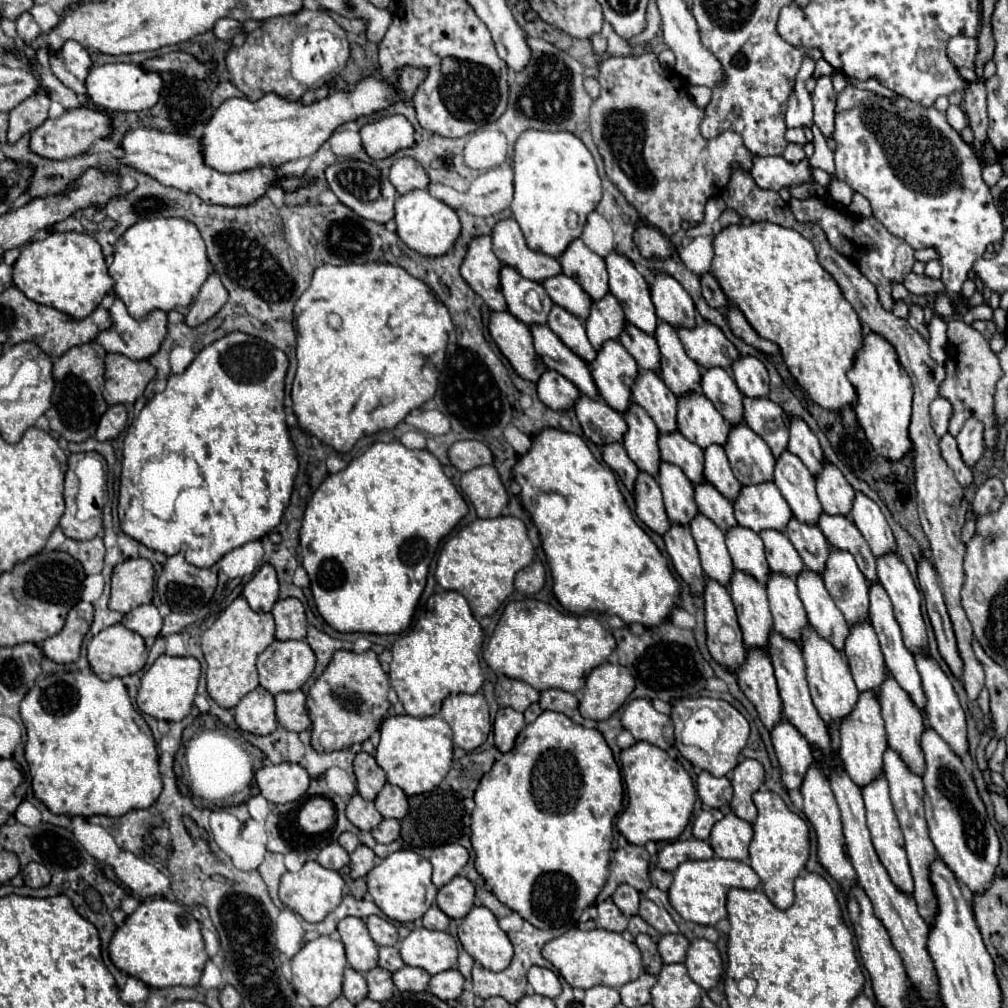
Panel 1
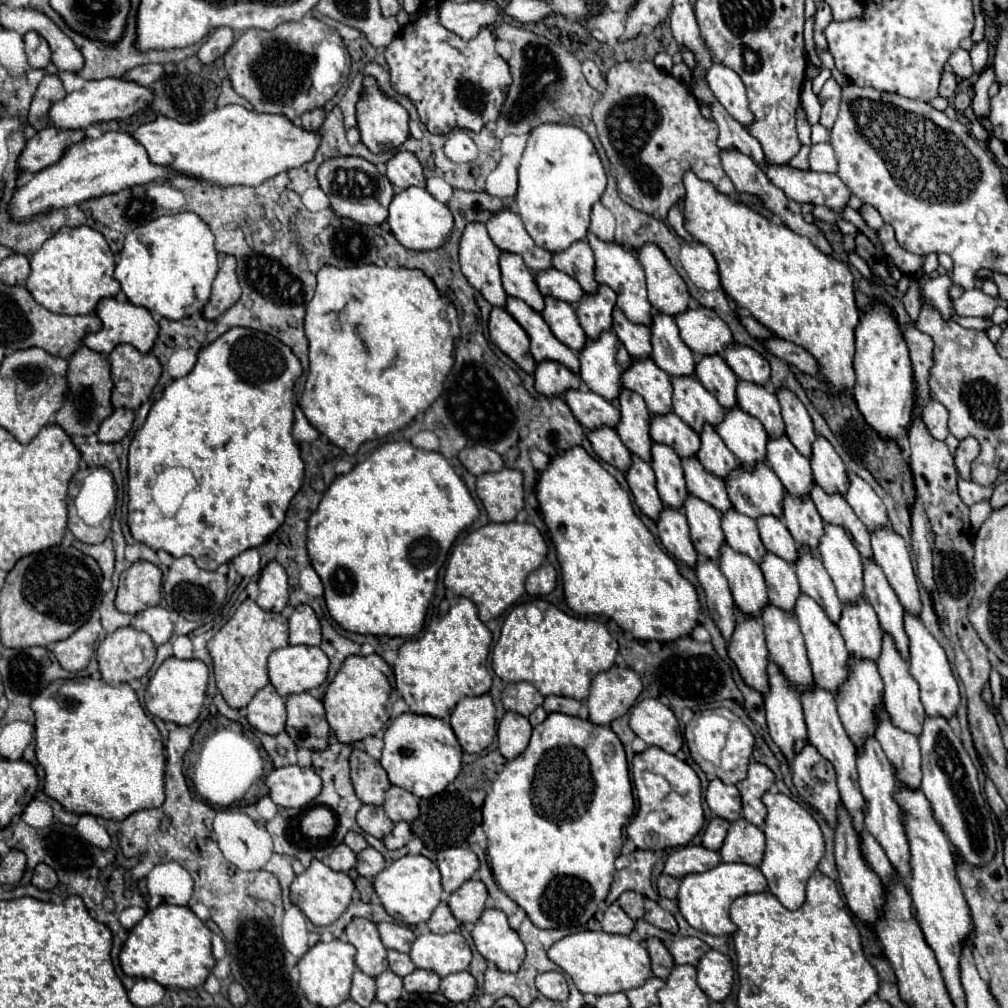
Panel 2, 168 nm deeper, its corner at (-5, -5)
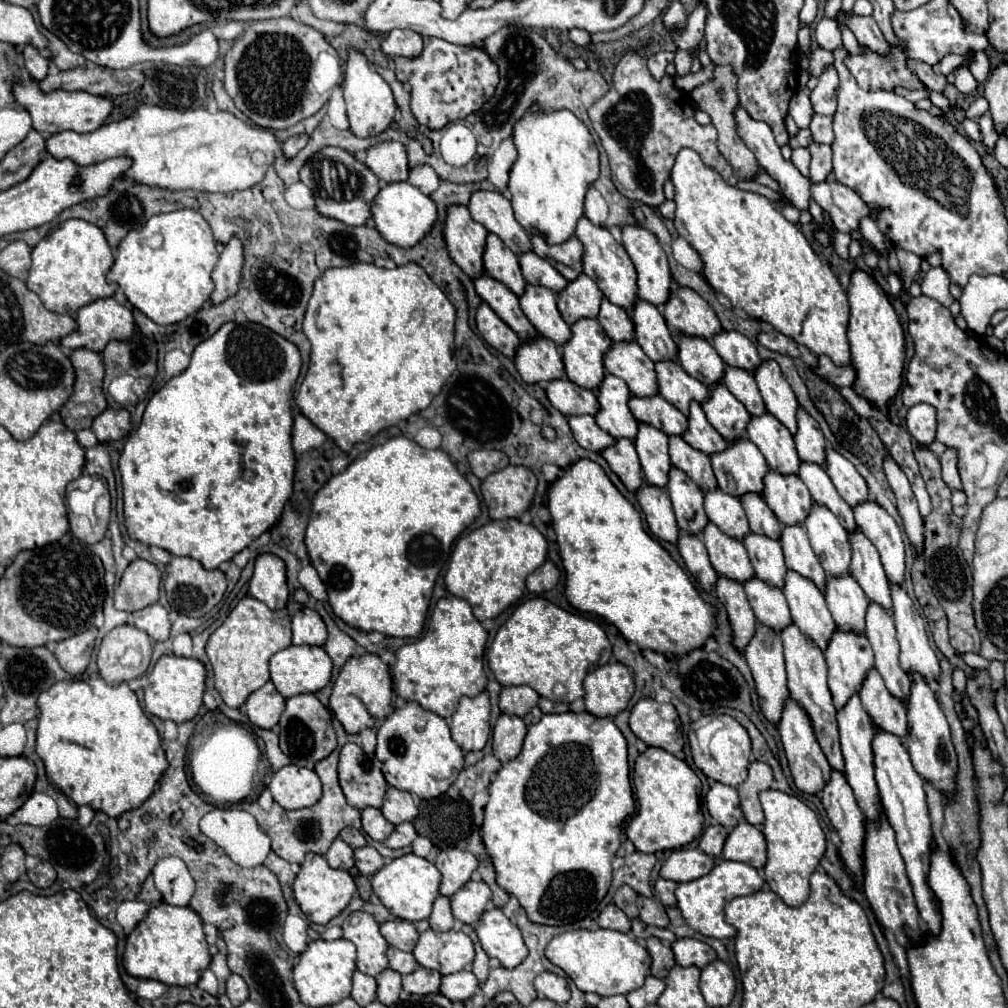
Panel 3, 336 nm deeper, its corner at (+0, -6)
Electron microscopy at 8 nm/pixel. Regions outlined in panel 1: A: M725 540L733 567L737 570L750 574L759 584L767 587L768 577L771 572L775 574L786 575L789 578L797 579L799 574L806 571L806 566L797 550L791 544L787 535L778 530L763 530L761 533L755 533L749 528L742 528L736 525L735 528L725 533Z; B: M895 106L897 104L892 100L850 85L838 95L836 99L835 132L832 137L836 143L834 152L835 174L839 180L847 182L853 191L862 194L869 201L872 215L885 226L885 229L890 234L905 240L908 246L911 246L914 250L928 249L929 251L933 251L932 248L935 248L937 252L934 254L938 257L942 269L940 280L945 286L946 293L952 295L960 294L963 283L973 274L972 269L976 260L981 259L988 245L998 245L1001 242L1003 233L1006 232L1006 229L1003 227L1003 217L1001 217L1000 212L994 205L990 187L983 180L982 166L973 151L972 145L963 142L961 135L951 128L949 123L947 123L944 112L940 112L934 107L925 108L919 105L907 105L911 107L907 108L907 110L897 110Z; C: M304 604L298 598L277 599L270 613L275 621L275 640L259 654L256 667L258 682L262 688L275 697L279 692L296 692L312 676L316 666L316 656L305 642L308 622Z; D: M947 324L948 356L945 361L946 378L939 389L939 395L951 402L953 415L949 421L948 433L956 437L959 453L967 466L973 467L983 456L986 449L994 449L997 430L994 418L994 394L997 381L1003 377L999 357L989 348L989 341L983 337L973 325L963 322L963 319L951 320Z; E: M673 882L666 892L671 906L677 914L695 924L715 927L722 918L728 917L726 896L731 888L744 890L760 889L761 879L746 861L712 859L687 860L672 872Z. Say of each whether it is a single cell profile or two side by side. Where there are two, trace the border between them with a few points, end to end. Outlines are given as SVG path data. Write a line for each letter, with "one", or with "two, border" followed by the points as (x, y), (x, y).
A: two, border (758, 533), (757, 535), (762, 541), (765, 558), (771, 571)
B: one
C: two, border (275, 639), (290, 639), (304, 639)
D: two, border (956, 436), (963, 423), (969, 417), (974, 416), (984, 426), (983, 442), (986, 448)
E: one

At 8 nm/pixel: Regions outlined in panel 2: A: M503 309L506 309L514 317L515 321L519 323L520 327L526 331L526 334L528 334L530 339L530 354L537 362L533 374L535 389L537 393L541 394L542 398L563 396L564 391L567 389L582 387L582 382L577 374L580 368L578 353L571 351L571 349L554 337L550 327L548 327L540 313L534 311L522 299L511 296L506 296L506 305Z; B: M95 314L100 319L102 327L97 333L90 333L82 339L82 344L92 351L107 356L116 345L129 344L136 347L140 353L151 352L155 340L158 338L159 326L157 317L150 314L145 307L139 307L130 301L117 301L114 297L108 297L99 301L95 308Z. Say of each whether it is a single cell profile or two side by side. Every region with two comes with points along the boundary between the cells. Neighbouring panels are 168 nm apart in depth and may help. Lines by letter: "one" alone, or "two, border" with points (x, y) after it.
A: two, border (537, 362), (540, 360), (557, 360), (576, 374)
B: one

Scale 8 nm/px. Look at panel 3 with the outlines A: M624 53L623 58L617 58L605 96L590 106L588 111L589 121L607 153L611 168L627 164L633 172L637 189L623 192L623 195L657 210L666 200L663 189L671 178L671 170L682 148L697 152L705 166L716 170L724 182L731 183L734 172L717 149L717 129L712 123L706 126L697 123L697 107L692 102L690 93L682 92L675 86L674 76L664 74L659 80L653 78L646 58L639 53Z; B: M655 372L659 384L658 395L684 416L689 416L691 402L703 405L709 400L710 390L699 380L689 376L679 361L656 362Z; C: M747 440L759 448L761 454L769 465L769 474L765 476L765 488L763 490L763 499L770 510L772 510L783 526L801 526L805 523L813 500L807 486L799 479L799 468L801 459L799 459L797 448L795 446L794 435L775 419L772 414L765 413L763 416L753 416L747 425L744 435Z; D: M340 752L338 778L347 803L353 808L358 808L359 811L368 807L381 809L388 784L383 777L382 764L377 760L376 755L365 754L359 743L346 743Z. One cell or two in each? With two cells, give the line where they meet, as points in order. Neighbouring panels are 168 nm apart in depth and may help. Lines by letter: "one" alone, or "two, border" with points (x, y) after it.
A: one
B: one
C: two, border (770, 471), (776, 471), (782, 475), (798, 475)
D: one

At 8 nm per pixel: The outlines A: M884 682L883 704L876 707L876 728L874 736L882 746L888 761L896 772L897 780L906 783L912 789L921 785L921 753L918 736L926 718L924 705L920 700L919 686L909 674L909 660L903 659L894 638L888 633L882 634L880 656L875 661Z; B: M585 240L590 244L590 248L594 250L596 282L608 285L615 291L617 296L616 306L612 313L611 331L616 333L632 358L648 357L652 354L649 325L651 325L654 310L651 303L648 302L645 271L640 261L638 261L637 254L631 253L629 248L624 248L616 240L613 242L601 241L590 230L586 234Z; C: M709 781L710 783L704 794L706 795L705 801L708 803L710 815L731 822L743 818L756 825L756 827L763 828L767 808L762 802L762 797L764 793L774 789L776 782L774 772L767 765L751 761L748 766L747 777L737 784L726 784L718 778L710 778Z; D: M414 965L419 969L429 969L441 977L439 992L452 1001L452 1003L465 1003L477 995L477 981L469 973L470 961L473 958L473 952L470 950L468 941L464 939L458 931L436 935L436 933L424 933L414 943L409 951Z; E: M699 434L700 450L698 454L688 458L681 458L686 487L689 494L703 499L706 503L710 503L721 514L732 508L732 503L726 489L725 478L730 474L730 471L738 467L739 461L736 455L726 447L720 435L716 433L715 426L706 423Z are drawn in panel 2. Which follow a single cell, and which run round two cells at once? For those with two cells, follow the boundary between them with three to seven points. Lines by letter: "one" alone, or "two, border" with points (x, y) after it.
A: two, border (883, 703), (889, 718), (898, 727), (917, 736)
B: two, border (616, 306), (633, 322), (648, 326)
C: two, border (737, 784), (736, 787), (739, 791), (741, 803), (740, 814), (743, 817)
D: two, border (468, 970), (452, 972), (441, 978)
E: two, border (697, 455), (697, 459), (706, 470), (724, 480)

